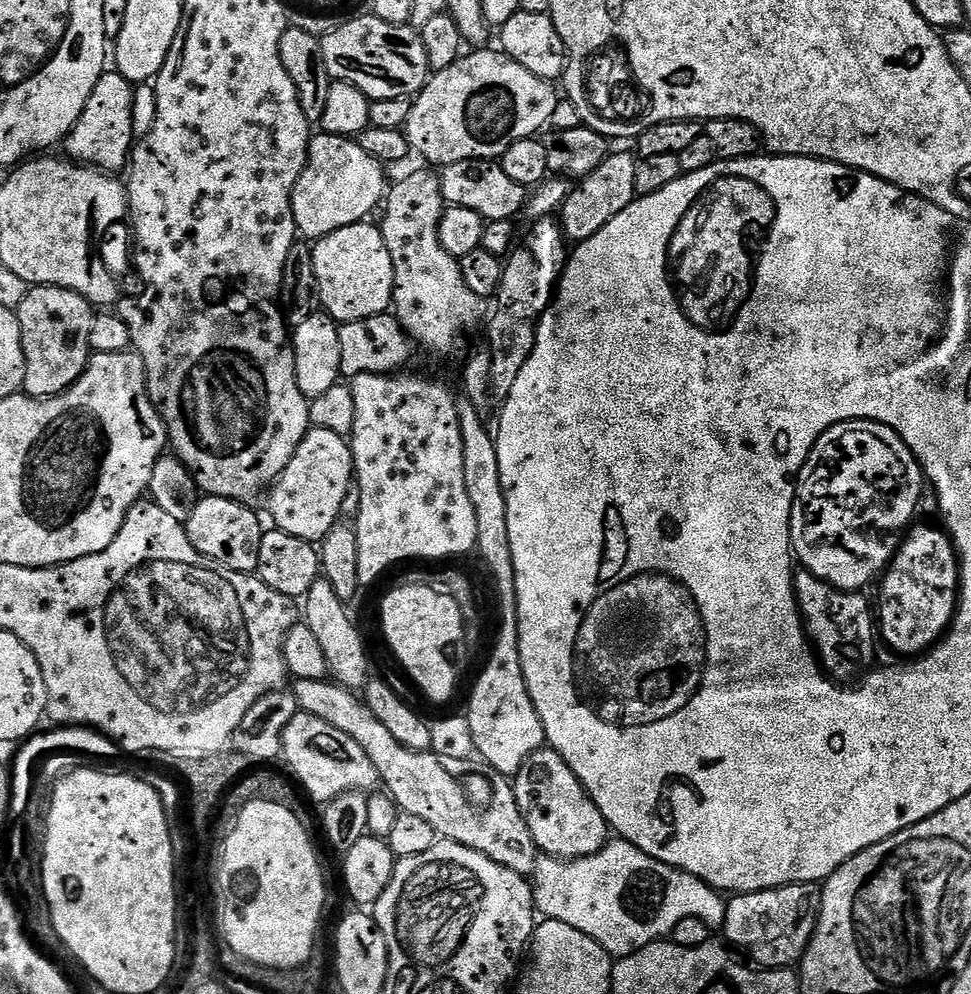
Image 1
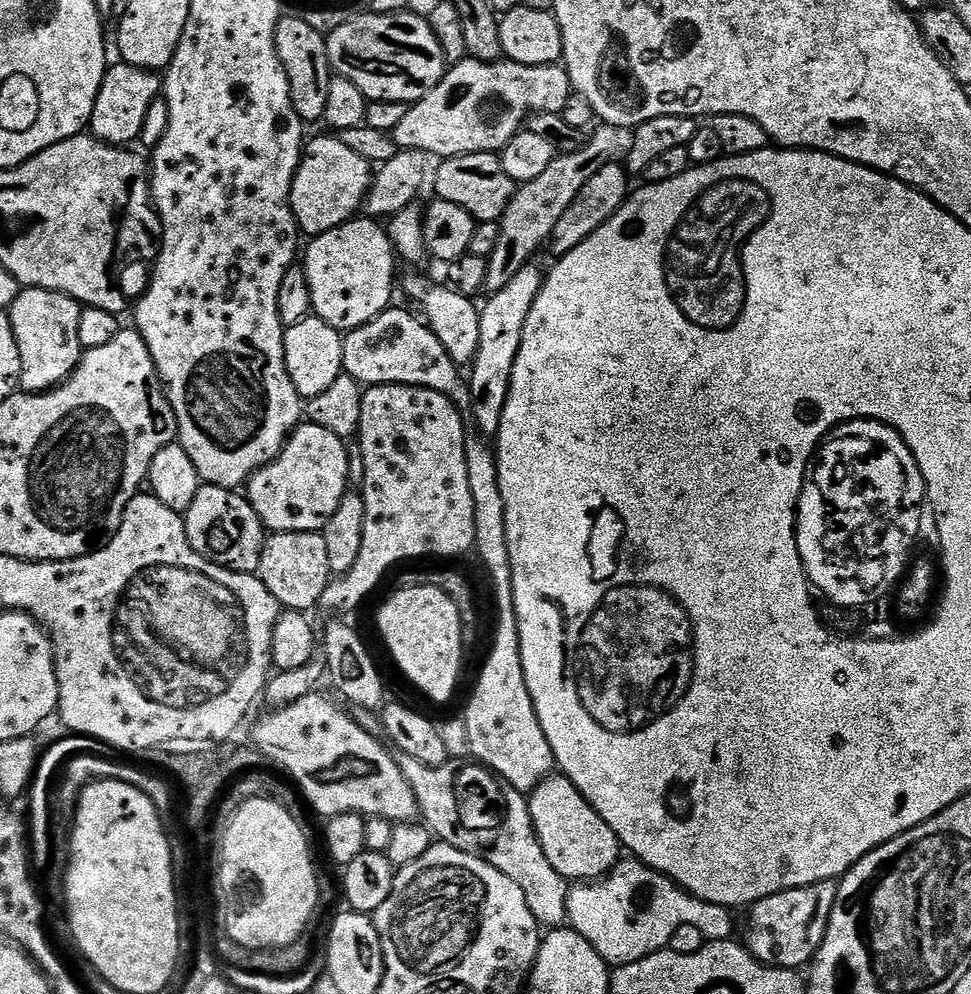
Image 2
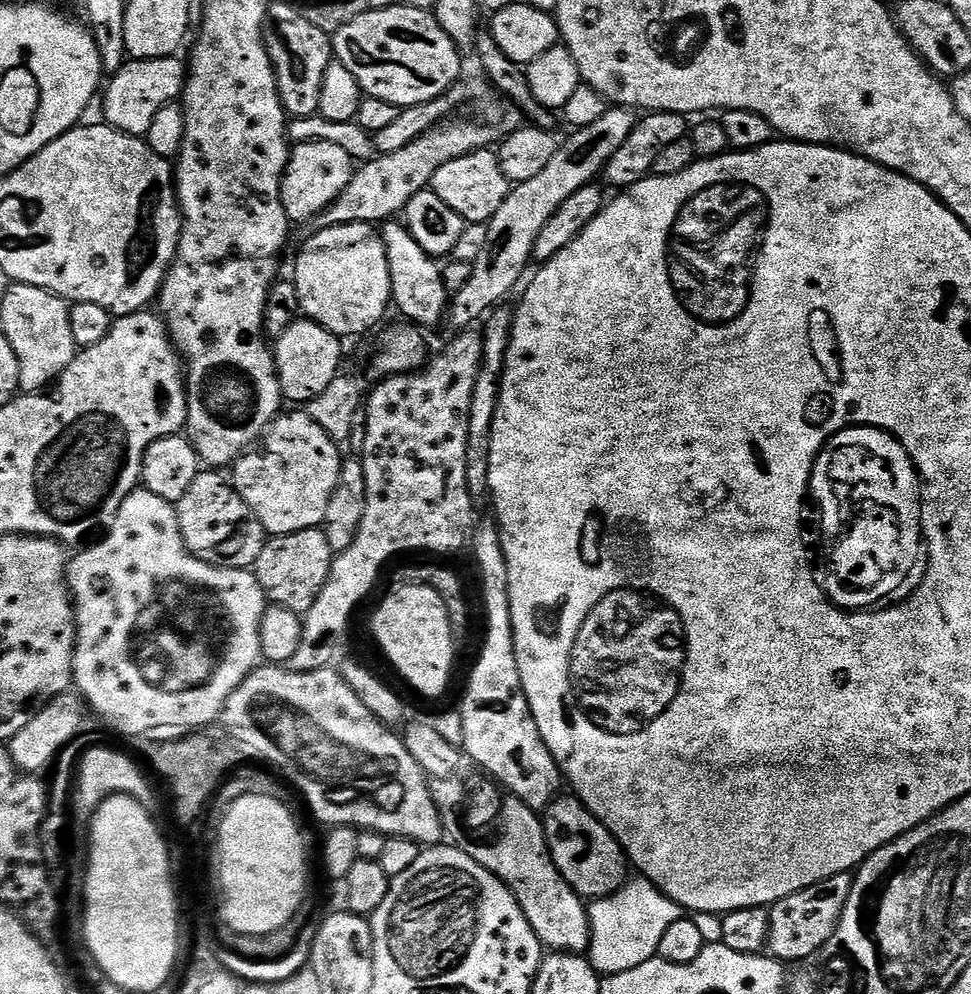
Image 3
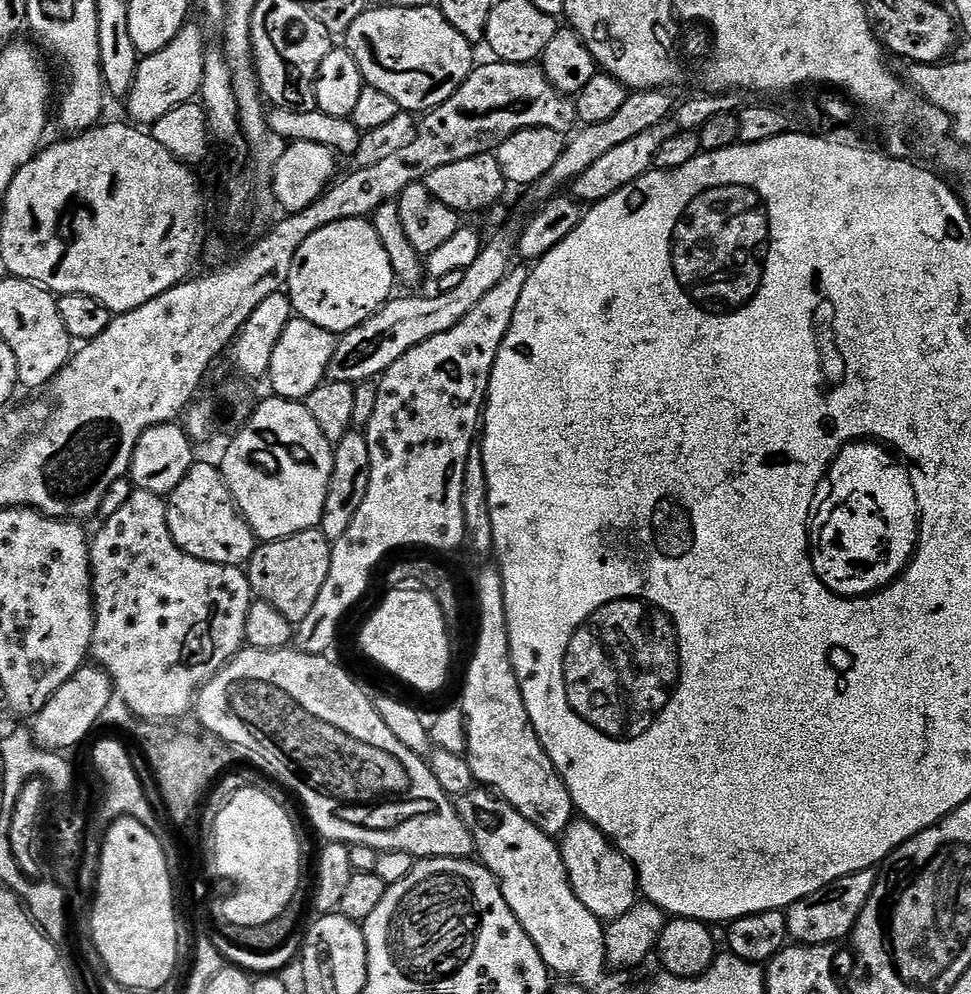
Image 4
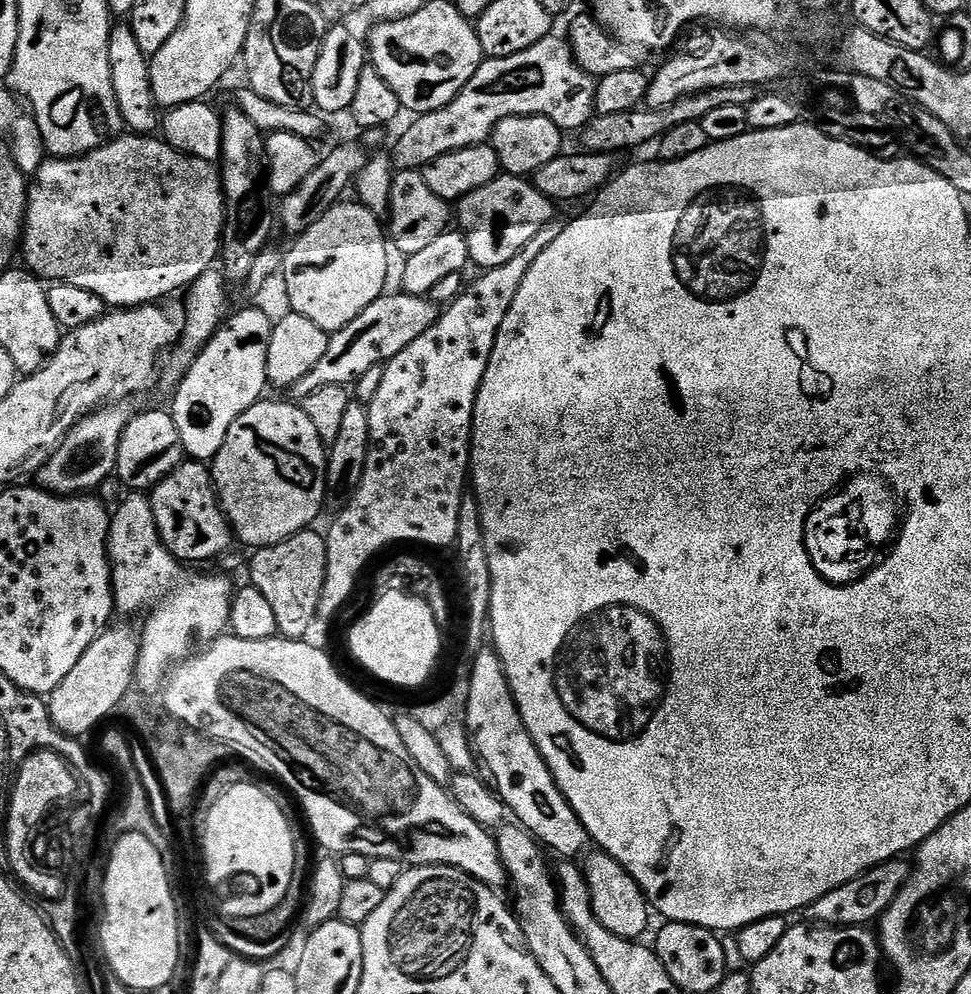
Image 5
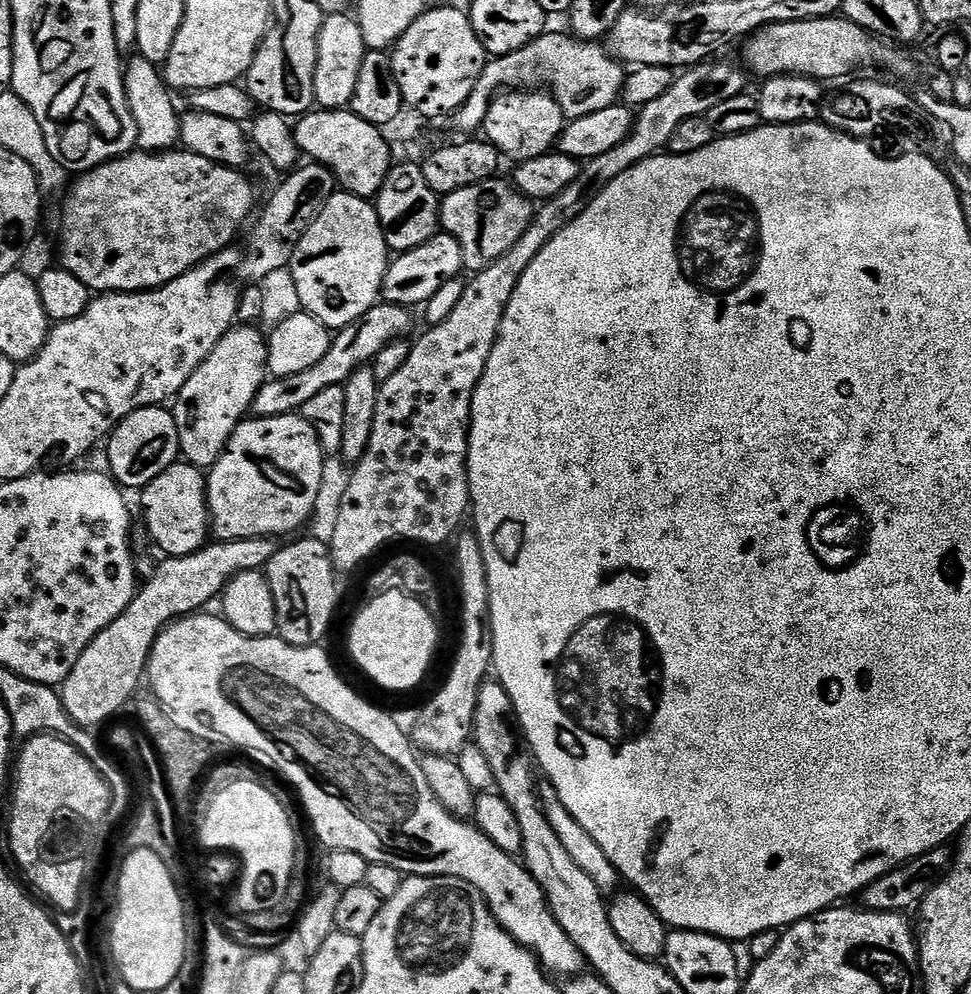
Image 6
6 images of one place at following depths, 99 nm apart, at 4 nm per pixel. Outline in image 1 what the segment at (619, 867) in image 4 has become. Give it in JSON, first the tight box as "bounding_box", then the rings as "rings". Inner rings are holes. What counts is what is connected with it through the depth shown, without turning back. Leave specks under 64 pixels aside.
{"bounding_box":[511,746,610,860],"rings":[[[545,746],[539,748],[534,754],[516,772],[514,779],[511,781],[514,790],[514,798],[518,802],[518,810],[530,830],[530,838],[537,846],[537,849],[545,857],[555,858],[558,860],[578,860],[586,858],[602,850],[610,839],[610,829],[598,806],[589,798],[587,790],[578,782],[578,778],[566,766],[566,762],[557,752]]]}

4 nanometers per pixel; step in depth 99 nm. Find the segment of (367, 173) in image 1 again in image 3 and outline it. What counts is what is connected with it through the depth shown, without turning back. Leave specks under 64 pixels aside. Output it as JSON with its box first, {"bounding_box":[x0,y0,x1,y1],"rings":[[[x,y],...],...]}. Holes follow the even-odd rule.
{"bounding_box":[282,140,354,221],"rings":[[[312,140],[309,144],[298,144],[291,149],[288,157],[288,165],[284,171],[284,181],[282,182],[282,206],[286,210],[289,221],[308,220],[320,215],[322,210],[326,210],[346,190],[346,186],[352,181],[354,162],[342,146],[334,146],[330,142]]]}

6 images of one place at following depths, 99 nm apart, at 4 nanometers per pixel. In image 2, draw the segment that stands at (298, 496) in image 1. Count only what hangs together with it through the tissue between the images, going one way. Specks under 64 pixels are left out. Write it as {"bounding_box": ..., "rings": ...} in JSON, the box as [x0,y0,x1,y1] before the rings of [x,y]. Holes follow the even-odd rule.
{"bounding_box":[246,422,349,533],"rings":[[[304,422],[289,436],[288,443],[280,454],[250,477],[246,485],[246,495],[269,533],[320,532],[326,522],[330,522],[330,514],[338,510],[338,502],[342,502],[345,492],[349,491],[347,466],[345,441],[330,434],[330,430],[322,430],[322,426]]]}

